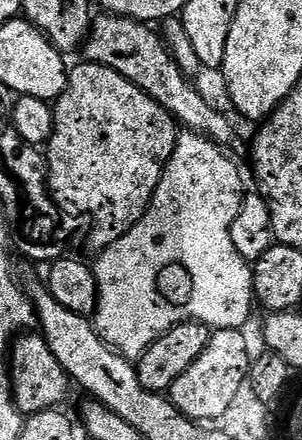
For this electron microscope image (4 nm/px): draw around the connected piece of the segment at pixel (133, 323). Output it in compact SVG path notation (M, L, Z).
M192 132L178 133L177 143L173 149L173 155L166 161L165 170L161 173L161 179L157 185L157 191L153 193L153 204L149 211L132 226L122 238L115 240L106 250L96 255L97 262L93 266L93 275L97 278L97 309L95 311L95 325L97 334L106 346L112 346L117 353L130 360L141 358L155 340L159 340L171 328L175 328L180 322L201 322L204 326L218 330L241 330L249 322L249 313L255 307L253 296L253 268L247 259L235 252L235 244L231 240L231 224L235 224L235 216L239 216L243 201L243 189L241 190L241 174L237 166L228 158L226 151L216 142L201 134Z

